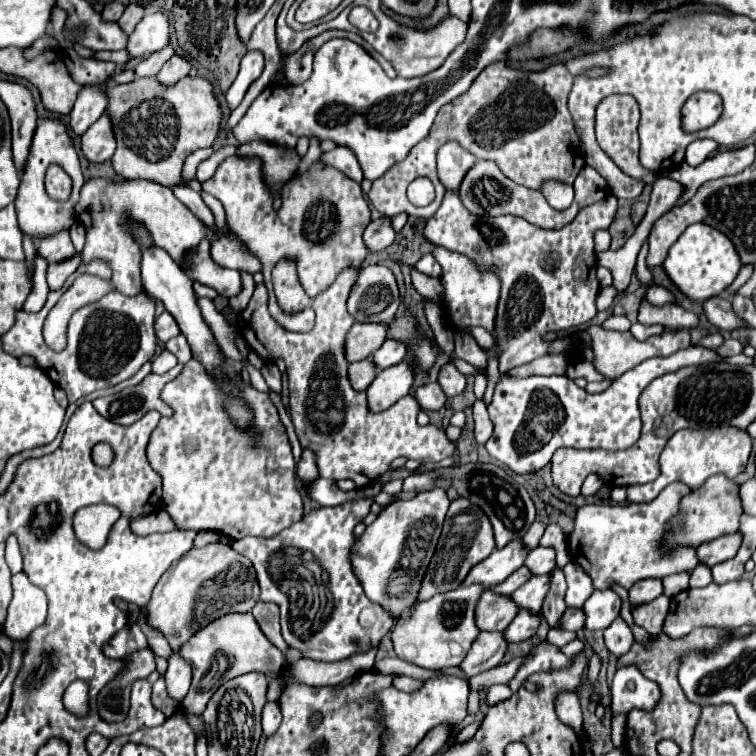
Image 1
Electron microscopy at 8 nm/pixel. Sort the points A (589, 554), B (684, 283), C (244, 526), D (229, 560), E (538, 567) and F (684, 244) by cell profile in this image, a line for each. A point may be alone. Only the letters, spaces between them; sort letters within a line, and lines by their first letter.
A
B F
C
D
E

